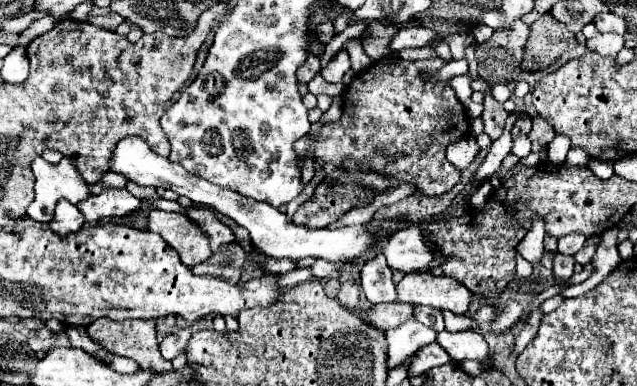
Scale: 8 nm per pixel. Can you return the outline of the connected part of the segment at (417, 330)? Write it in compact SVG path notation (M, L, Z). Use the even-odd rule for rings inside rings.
M409 320L393 330L389 330L387 334L387 370L393 370L401 364L405 364L423 344L431 344L435 342L435 330L423 326L417 320Z

